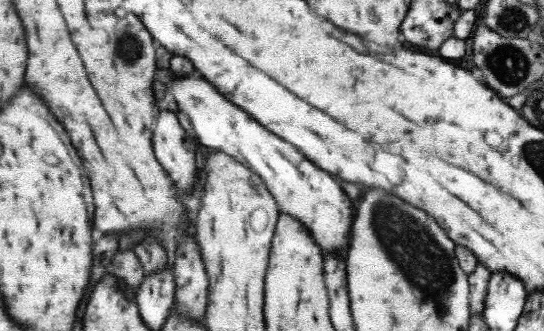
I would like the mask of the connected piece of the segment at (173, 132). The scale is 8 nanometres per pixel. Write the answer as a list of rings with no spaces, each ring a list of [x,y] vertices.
[[[165,107],[160,109],[159,120],[154,128],[154,150],[158,154],[157,159],[161,161],[177,188],[188,191],[191,190],[196,176],[196,144],[192,137],[192,132],[182,128],[176,111],[171,112]]]

